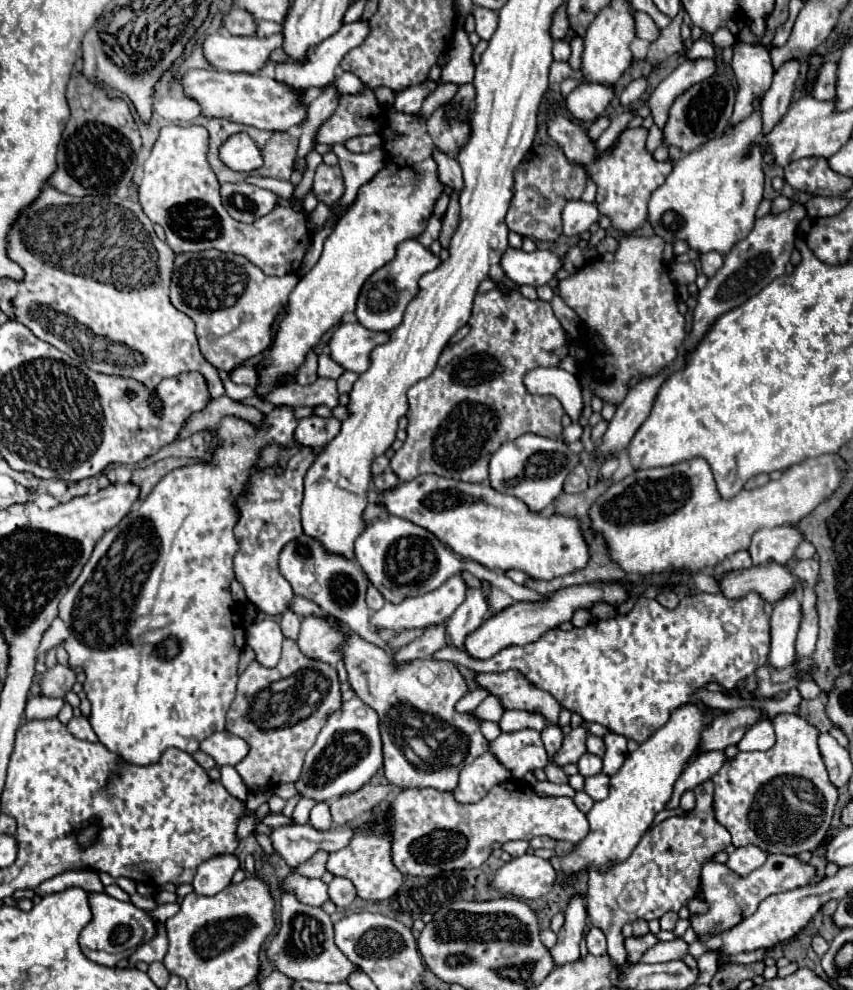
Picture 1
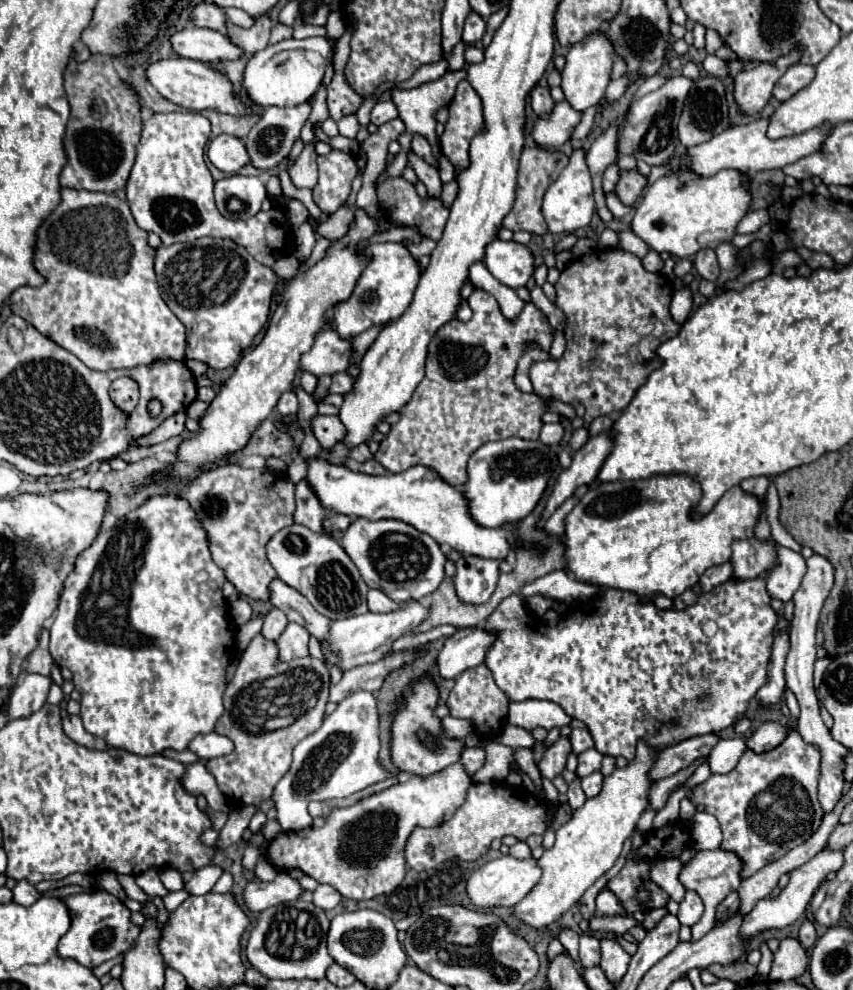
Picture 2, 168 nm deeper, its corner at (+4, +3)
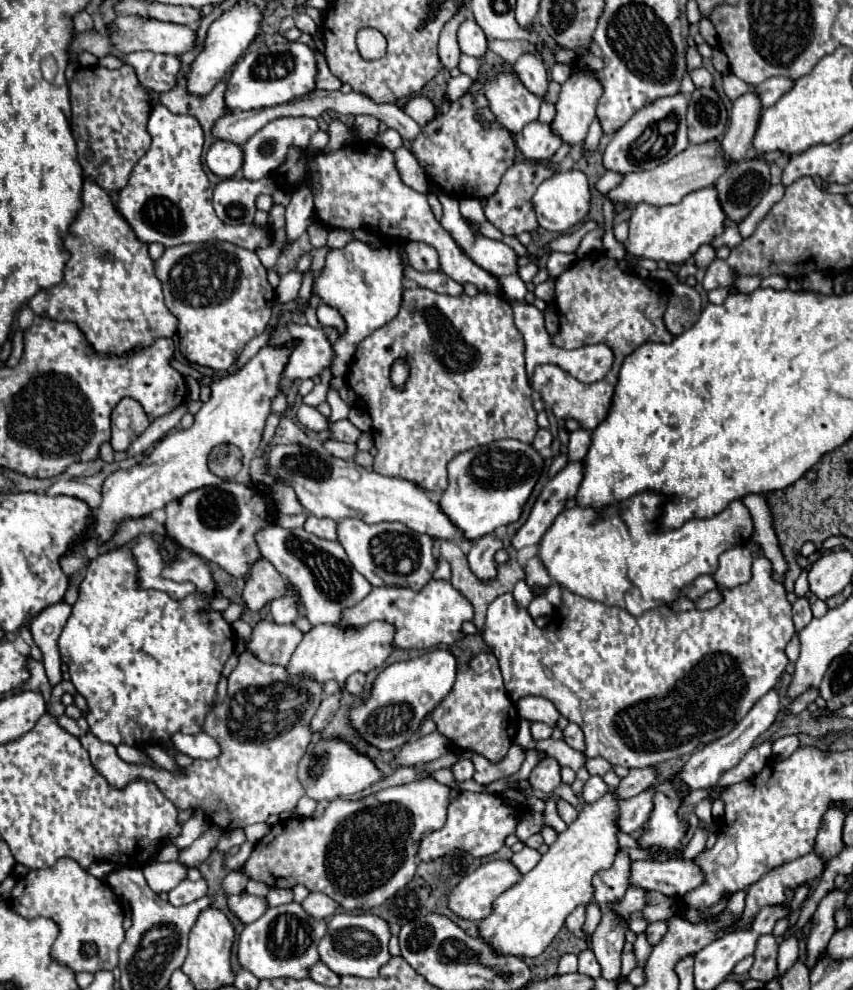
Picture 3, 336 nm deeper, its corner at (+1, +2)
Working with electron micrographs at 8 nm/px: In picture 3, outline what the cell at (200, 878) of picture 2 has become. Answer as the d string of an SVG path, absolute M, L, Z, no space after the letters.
M184 879L180 885L176 885L168 895L170 895L170 903L172 905L186 905L186 903L192 903L196 899L200 899L202 895L208 893L208 883L206 879L198 879L198 881L190 881L190 879Z

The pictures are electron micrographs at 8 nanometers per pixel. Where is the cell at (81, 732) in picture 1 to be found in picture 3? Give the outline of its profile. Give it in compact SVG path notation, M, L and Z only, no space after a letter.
M244 651L240 655L238 667L228 677L226 701L212 707L210 715L206 715L206 721L204 721L204 733L214 737L222 747L220 757L214 757L208 761L194 761L190 767L184 769L184 775L172 775L172 773L156 769L156 767L142 767L142 765L124 763L116 755L114 745L98 741L94 735L90 735L90 731L80 737L80 743L90 753L94 767L108 779L108 783L112 787L126 787L128 781L142 777L142 779L158 783L160 791L170 801L174 801L178 809L188 809L188 807L202 809L208 815L208 819L212 823L216 823L222 831L230 831L236 827L244 829L252 823L266 821L270 815L294 811L298 799L304 795L302 785L298 783L298 777L296 777L296 765L312 741L314 731L312 731L310 723L312 723L314 713L320 707L322 693L324 693L324 685L318 683L316 679L300 675L300 673L290 675L286 671L286 667L262 663L254 653Z

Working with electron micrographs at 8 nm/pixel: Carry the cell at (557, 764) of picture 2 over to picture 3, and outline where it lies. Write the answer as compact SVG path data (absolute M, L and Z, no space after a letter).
M544 757L530 773L530 785L538 791L552 793L560 785L560 763L554 757Z

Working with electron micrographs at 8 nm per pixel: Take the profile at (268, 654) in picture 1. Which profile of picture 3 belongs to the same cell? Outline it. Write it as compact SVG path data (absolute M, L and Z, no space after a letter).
M282 597L282 599L274 599L272 601L272 617L274 623L294 623L298 619L296 613L296 597Z

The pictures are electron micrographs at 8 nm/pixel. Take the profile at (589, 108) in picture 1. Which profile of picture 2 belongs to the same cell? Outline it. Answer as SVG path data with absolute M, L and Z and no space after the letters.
M563 100L555 104L555 108L547 116L535 120L531 128L531 136L541 148L559 148L569 140L579 120L581 120L581 112L573 110L569 102Z

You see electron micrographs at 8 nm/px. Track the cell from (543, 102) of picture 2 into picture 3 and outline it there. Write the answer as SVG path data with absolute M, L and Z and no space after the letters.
M522 55L514 63L514 71L518 73L520 81L524 83L524 87L532 95L544 99L544 95L548 91L548 73L546 73L544 63L542 63L540 57L536 57L536 55Z

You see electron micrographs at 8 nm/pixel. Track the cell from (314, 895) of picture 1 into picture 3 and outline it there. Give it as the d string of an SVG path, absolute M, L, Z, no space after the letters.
M240 893L240 895L228 897L228 907L240 917L242 923L252 923L268 909L268 901L264 897Z

